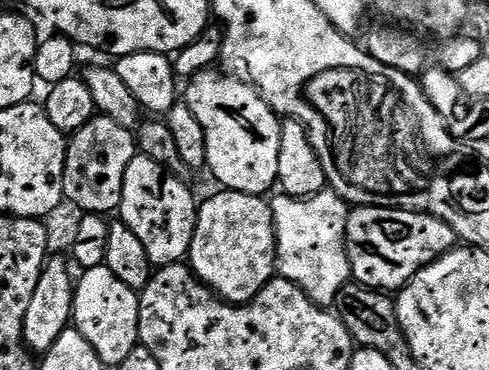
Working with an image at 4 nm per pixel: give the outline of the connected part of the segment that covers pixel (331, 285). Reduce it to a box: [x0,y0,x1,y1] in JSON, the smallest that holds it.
[271,188,351,309]

